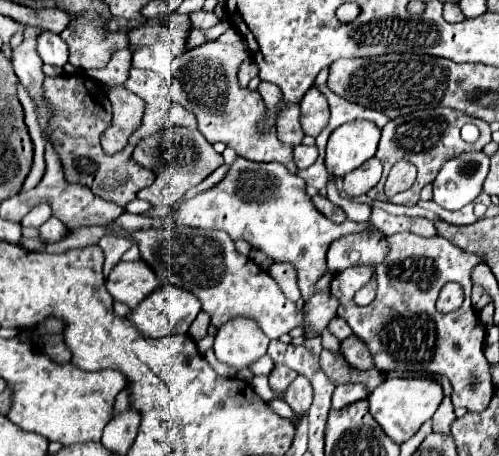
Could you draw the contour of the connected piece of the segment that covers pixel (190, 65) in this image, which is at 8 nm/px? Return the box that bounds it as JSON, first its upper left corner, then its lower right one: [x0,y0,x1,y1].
[170,40,296,174]

